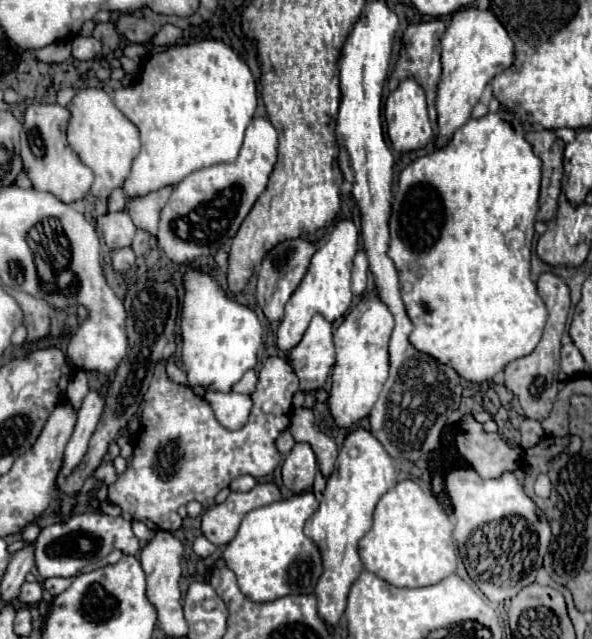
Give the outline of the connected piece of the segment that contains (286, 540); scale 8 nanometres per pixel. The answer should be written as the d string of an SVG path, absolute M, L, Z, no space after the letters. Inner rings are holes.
M305 492L255 508L243 518L237 536L223 550L223 560L249 600L271 602L289 594L311 594L315 590L323 572L321 554L315 542L303 534L303 526L317 508L319 502L315 496Z

